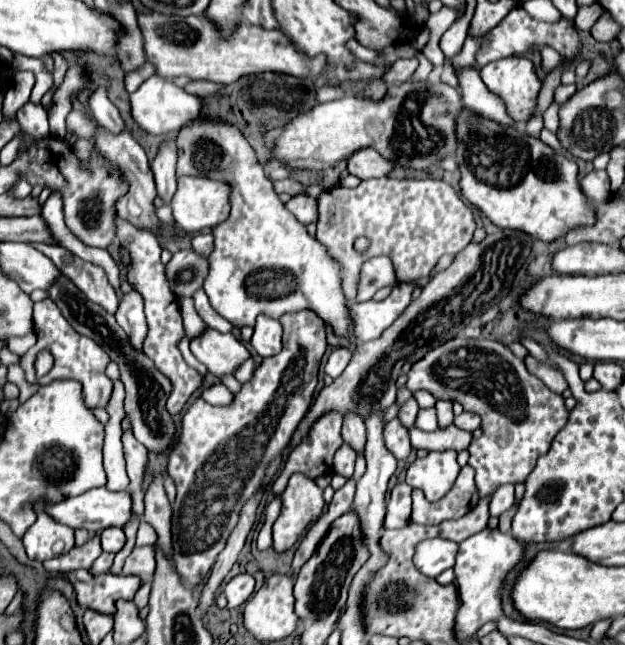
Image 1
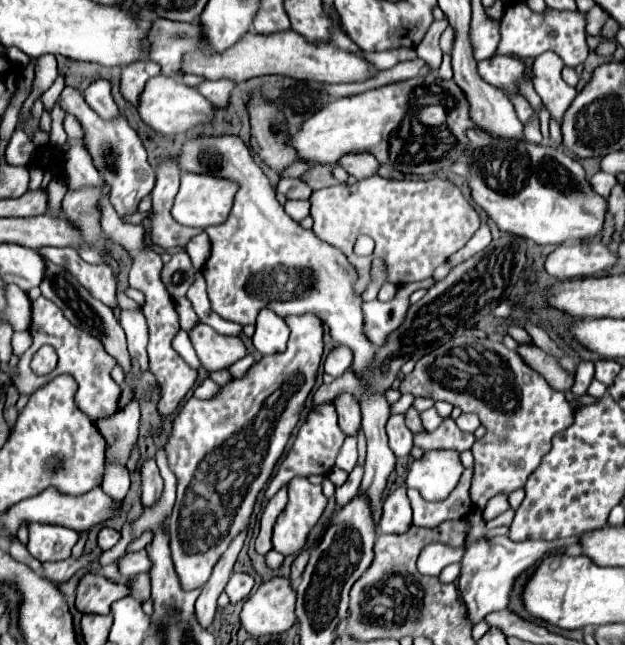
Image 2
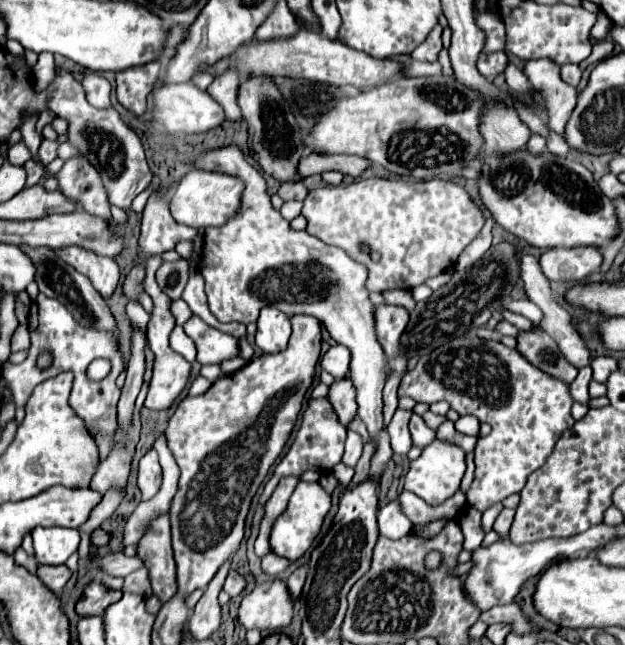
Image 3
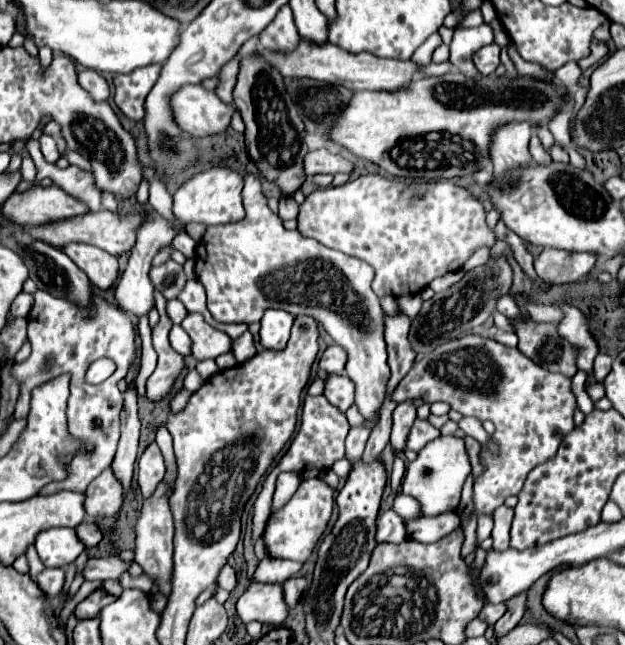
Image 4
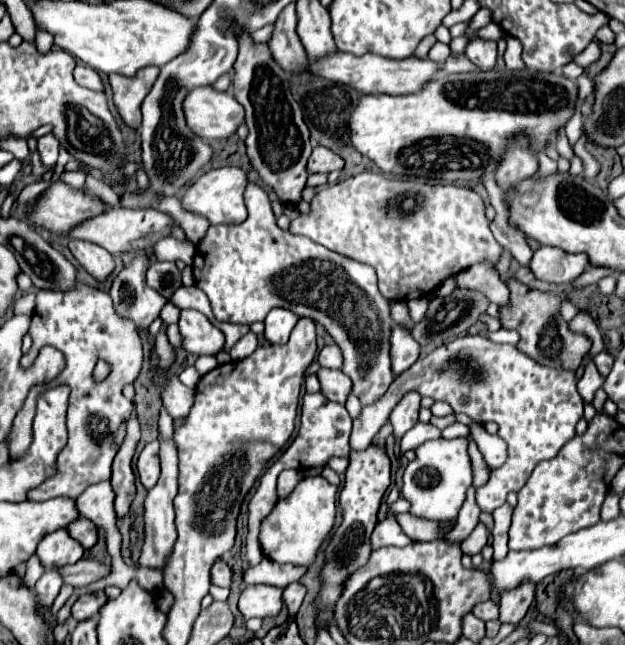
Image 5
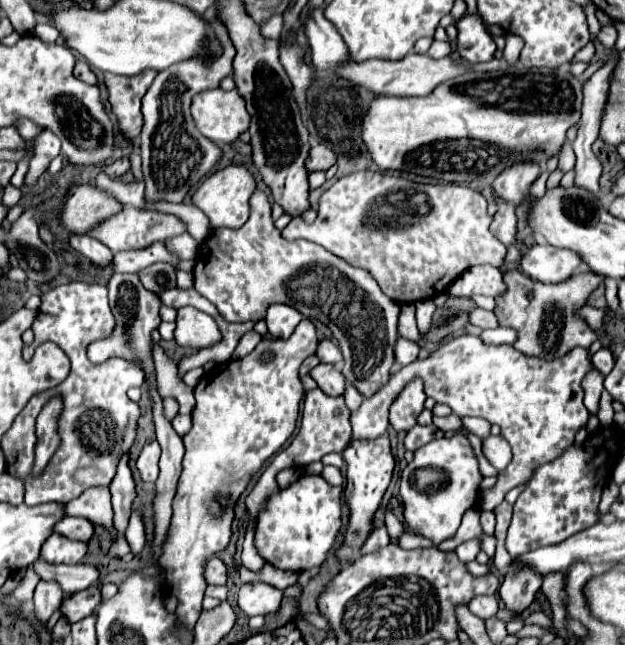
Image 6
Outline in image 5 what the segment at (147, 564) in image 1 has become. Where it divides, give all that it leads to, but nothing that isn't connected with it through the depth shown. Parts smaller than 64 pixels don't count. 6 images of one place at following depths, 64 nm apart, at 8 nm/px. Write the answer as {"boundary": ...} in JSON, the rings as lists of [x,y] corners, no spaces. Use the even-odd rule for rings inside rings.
{"boundary":[[[84,558],[66,568],[58,568],[58,572],[62,572],[64,584],[72,584],[78,588],[84,588],[84,586],[108,576],[110,570],[112,570],[110,566],[106,566],[98,560],[84,560]]]}

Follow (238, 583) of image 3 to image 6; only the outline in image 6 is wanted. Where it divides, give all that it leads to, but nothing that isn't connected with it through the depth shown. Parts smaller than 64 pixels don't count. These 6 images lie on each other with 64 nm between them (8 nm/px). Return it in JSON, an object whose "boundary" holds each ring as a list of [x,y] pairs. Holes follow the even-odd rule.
{"boundary":[[[220,558],[208,560],[208,564],[206,564],[206,580],[208,580],[208,584],[220,584],[220,586],[226,584],[228,574],[226,574],[226,566],[224,566],[224,562]]]}

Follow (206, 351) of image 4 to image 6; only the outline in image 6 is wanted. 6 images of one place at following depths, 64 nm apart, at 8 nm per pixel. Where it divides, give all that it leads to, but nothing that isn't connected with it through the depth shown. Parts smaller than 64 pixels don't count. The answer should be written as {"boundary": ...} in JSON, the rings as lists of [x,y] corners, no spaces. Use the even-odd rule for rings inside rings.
{"boundary":[[[180,308],[178,310],[178,320],[176,320],[176,342],[184,348],[192,348],[192,350],[202,350],[202,348],[210,348],[216,342],[222,340],[222,334],[216,326],[216,322],[196,310],[196,308]]]}

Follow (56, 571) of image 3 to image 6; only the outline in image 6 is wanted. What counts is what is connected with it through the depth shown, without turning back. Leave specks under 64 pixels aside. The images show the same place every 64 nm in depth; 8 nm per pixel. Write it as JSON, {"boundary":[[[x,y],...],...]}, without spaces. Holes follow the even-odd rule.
{"boundary":[[[40,580],[34,592],[34,606],[36,606],[36,618],[44,624],[50,620],[52,612],[62,602],[62,588],[54,580]]]}

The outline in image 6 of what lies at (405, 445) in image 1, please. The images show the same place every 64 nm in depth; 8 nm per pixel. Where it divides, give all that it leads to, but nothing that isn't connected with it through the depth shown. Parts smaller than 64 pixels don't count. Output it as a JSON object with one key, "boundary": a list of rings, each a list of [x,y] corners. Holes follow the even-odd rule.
{"boundary":[[[412,380],[412,384],[400,392],[390,408],[390,424],[396,432],[406,432],[416,424],[418,414],[424,410],[424,400],[426,394],[422,390],[422,380]]]}

